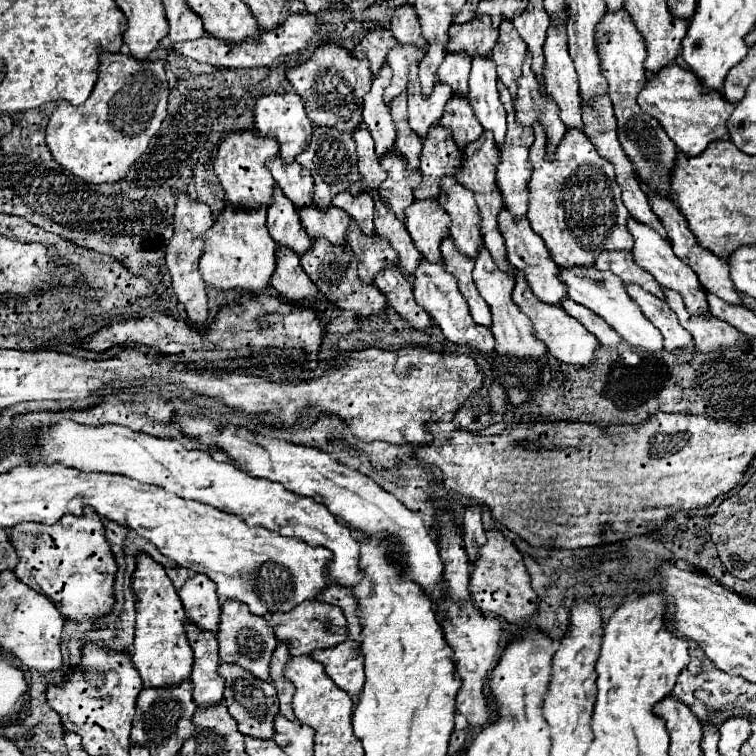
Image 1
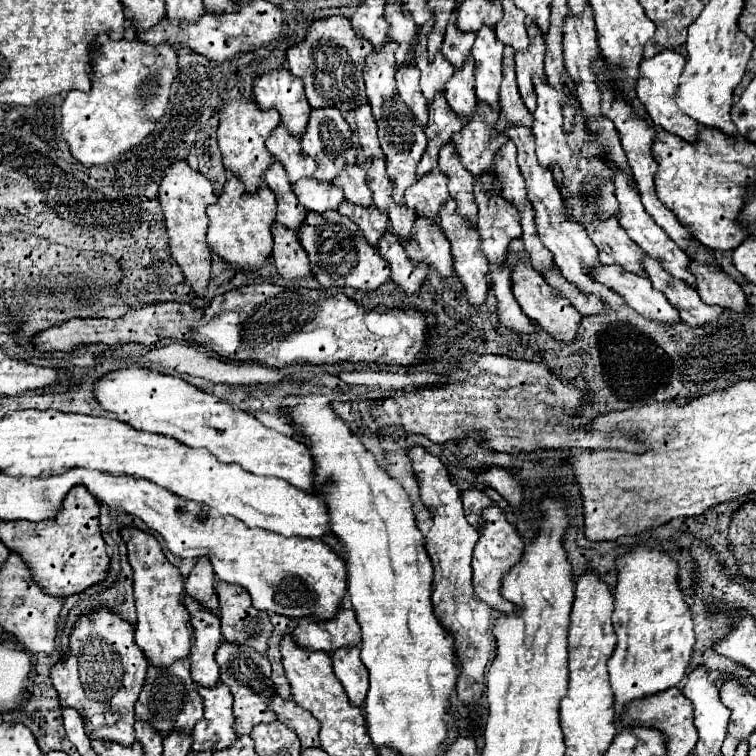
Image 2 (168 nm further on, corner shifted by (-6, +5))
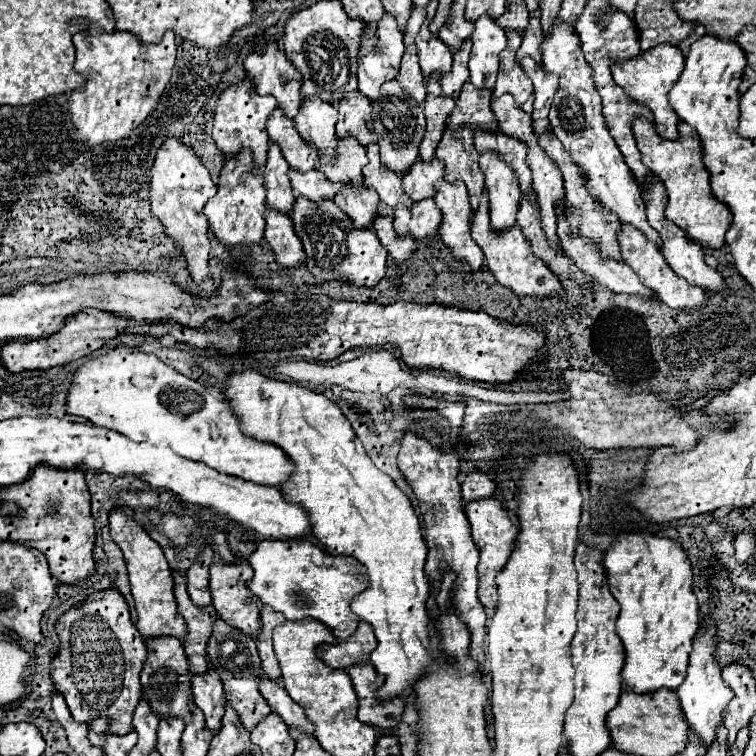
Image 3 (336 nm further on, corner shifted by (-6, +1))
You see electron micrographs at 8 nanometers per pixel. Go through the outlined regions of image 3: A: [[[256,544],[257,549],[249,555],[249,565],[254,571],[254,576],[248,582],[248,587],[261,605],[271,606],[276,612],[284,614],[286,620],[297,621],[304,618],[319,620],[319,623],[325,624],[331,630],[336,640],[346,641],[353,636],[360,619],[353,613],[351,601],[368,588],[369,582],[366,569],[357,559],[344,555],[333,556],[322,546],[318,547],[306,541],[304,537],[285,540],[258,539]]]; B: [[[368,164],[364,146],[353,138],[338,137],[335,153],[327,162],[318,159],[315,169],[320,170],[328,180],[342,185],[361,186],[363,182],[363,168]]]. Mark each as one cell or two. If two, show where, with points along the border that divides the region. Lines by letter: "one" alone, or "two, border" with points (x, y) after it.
A: one
B: one

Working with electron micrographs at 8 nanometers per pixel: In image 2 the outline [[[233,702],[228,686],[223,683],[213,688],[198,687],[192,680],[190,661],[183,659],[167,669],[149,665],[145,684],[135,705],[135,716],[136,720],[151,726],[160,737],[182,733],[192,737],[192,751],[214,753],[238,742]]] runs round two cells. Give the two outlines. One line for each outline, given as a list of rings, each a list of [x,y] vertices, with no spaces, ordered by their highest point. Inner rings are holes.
[[[188,659],[175,662],[167,669],[149,665],[145,684],[135,705],[136,720],[151,726],[160,737],[168,737],[171,733],[192,736],[194,726],[203,718],[203,714],[203,701],[198,685],[192,680]]]
[[[220,683],[213,688],[198,687],[203,701],[203,718],[195,724],[191,749],[194,752],[223,750],[238,742],[233,714],[233,698],[227,685]]]

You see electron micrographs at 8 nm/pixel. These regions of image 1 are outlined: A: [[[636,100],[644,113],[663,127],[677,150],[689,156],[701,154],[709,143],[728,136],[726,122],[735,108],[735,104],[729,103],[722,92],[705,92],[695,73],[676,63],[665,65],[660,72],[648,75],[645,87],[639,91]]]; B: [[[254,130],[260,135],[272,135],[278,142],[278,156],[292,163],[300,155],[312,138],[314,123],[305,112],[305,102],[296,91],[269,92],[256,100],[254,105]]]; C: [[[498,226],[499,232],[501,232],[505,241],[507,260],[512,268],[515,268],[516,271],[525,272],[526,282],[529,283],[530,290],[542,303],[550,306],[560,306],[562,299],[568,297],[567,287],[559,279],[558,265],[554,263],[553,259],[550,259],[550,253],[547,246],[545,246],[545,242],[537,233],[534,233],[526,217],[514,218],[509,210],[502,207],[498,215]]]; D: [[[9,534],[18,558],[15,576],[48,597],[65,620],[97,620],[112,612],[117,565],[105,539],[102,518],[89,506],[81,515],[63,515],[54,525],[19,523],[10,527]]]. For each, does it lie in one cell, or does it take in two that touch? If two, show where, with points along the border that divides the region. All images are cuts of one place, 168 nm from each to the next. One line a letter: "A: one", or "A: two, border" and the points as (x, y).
A: one
B: one
C: one
D: one

